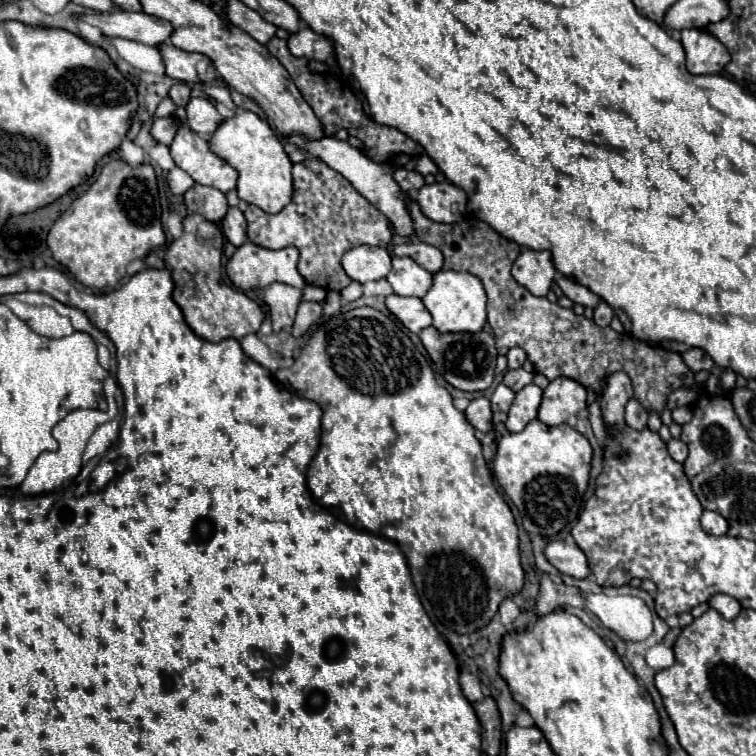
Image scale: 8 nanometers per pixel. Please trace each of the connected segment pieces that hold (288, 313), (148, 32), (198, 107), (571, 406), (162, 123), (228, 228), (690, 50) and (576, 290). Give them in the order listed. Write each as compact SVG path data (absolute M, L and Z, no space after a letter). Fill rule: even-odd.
M274 282L260 290L260 298L264 300L264 304L270 310L270 320L272 320L274 332L284 330L294 324L296 308L302 300L302 292L298 288Z
M116 10L112 14L78 14L76 18L100 28L104 36L128 38L146 46L158 46L172 34L172 24L144 12Z
M190 98L190 102L186 104L186 120L196 134L210 136L224 118L208 98Z
M556 378L548 384L538 408L538 420L546 426L558 426L568 416L586 408L586 388L570 378Z
M168 116L168 118L156 118L154 124L152 124L152 128L150 128L150 134L152 134L152 138L158 144L170 146L172 140L174 140L174 136L176 136L176 130L178 130L176 120L172 116Z
M228 208L226 216L222 220L222 232L236 248L248 240L248 236L246 236L246 218L238 208Z
M688 28L682 30L682 46L686 50L686 68L692 74L722 73L730 56L726 46L712 34Z
M554 278L554 282L556 282L556 284L562 288L562 292L564 292L572 302L576 302L576 304L594 308L594 306L600 302L600 298L598 298L594 292L590 292L588 288L576 284L576 282L570 280L570 278Z

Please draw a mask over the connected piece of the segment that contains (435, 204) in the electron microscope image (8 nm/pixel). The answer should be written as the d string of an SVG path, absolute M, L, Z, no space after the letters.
M436 182L422 186L416 194L416 202L426 218L442 224L454 224L464 218L468 196L462 188L450 182Z

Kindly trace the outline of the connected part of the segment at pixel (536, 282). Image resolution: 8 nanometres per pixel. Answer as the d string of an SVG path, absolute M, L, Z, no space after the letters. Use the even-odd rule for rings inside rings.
M524 250L512 264L512 276L534 296L546 296L556 270L548 250Z

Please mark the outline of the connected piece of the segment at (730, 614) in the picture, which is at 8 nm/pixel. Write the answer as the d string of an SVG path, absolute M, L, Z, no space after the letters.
M716 594L716 596L712 596L710 606L712 606L714 610L718 610L726 620L734 620L734 618L738 616L738 612L742 610L740 602L738 602L736 598L732 598L732 596L726 596L726 594Z

